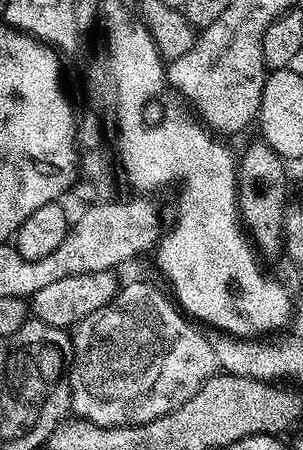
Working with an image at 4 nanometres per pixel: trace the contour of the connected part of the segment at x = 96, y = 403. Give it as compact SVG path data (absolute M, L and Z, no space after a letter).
M124 283L119 291L115 293L115 297L105 306L101 306L101 310L93 310L93 314L89 314L89 318L79 321L73 332L73 355L69 360L69 383L71 385L70 411L78 419L88 420L97 426L105 426L106 428L116 428L117 426L125 426L126 424L144 424L150 420L161 418L165 414L177 410L177 406L189 402L189 398L193 398L193 394L197 394L201 390L203 383L210 376L216 375L217 365L210 339L206 335L203 337L194 328L196 325L170 299L168 300L151 284Z

